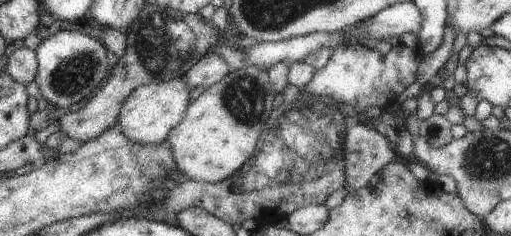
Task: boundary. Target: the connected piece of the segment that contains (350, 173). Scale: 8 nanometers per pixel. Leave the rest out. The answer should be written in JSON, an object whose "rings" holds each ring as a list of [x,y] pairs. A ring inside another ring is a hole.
{"rings":[[[358,124],[345,131],[344,182],[347,192],[360,189],[379,169],[392,161],[390,149],[379,128]]]}

